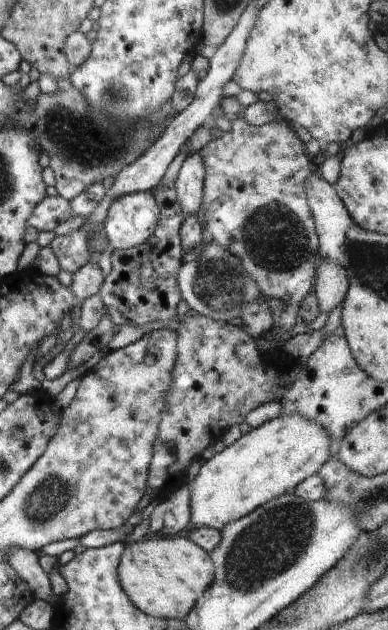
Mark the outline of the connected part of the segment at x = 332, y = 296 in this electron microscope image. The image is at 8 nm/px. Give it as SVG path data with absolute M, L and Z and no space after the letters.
M323 260L314 282L314 291L321 311L334 311L334 308L344 301L348 289L349 281L345 271L338 264Z

